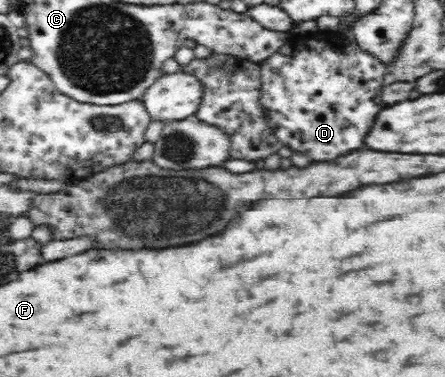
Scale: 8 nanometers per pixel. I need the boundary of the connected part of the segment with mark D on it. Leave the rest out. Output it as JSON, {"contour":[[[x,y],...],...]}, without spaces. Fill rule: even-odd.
{"contour":[[[333,35],[333,37],[329,37],[329,43],[327,43],[327,41],[317,41],[317,43],[313,43],[313,47],[291,47],[290,43],[285,43],[273,55],[270,55],[259,64],[260,79],[262,82],[259,91],[261,92],[261,95],[259,95],[259,102],[261,102],[262,109],[264,109],[264,113],[266,113],[264,116],[266,123],[274,130],[275,138],[277,138],[277,141],[280,142],[282,146],[289,147],[294,153],[306,155],[311,162],[333,161],[343,155],[351,154],[352,151],[362,150],[366,147],[365,139],[368,137],[369,131],[373,128],[377,117],[384,108],[380,99],[381,93],[383,93],[383,89],[386,86],[384,79],[388,73],[387,64],[385,64],[379,56],[361,50],[361,46],[355,43],[355,41],[351,41],[351,49],[349,49],[347,45],[343,47],[341,41],[339,41],[339,35]]]}

